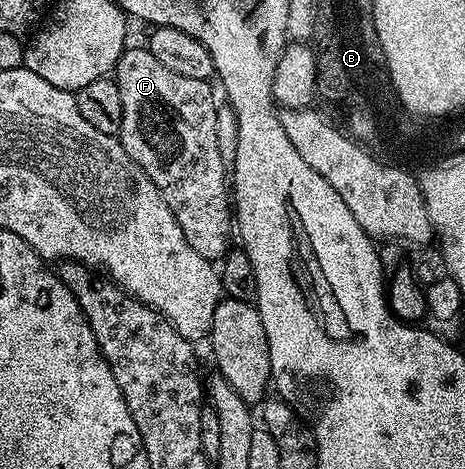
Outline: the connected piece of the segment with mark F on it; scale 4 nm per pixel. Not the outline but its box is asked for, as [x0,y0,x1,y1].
[115,48,231,258]

